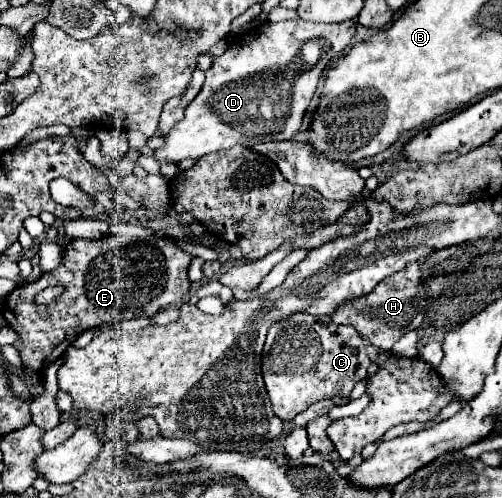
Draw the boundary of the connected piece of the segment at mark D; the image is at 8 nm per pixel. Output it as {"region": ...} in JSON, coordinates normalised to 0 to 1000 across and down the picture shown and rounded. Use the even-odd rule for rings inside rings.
{"region":[[[604,38],[524,46],[512,66],[488,70],[464,86],[444,110],[424,118],[424,131],[408,143],[412,159],[396,191],[373,211],[369,235],[349,247],[349,255],[329,271],[329,291],[305,303],[313,327],[341,327],[361,319],[396,319],[412,307],[456,299],[464,291],[504,291],[528,283],[568,283],[584,279],[604,243],[608,219],[620,207],[627,175],[635,167],[639,143],[699,86],[707,70],[707,46],[612,46]]]}

